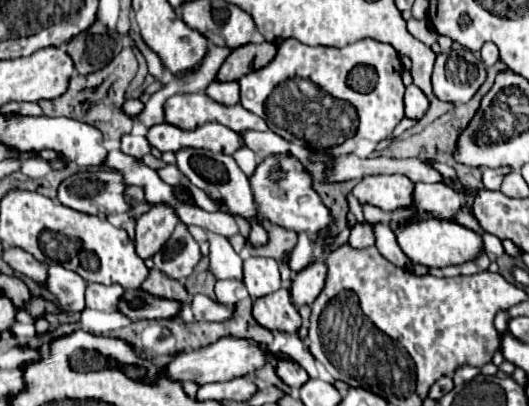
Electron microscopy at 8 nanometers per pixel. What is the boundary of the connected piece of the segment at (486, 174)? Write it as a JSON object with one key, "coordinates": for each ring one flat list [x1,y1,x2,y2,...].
{"coordinates":[[501,166,501,168,483,168,483,184,487,190,499,190,503,176,507,176,507,172,511,172,509,166]]}

